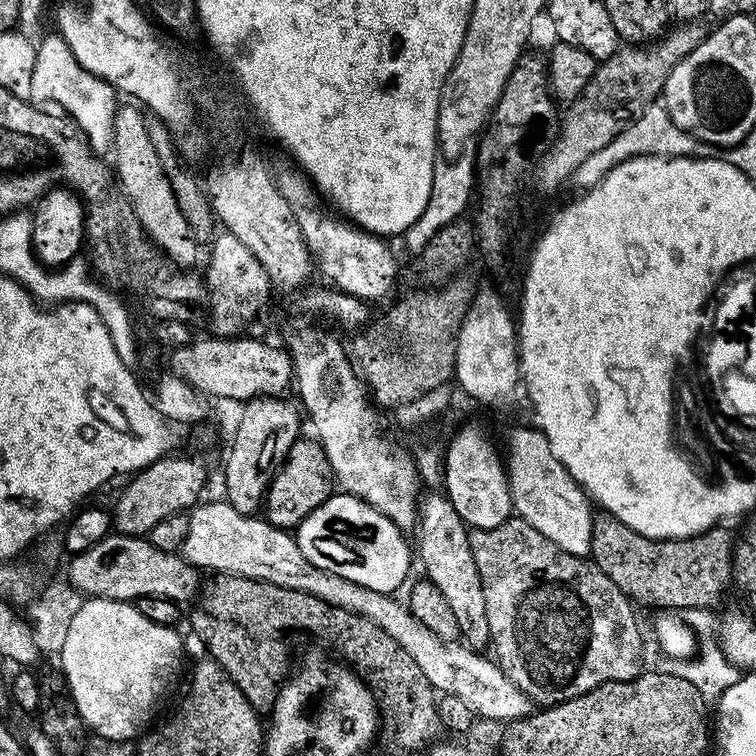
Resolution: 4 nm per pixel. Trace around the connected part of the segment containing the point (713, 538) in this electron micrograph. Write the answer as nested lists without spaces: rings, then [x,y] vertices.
[[[600,514],[593,519],[592,522],[592,550],[591,559],[606,574],[606,578],[610,578],[610,582],[614,582],[614,586],[618,586],[618,590],[622,590],[622,594],[626,594],[629,600],[640,604],[653,604],[656,610],[687,610],[687,609],[715,609],[715,604],[724,596],[724,591],[730,588],[732,581],[732,551],[734,536],[727,532],[727,527],[717,526],[711,528],[709,532],[703,532],[697,536],[691,536],[685,540],[651,540],[642,534],[638,534],[634,530],[630,530],[630,526],[626,526],[622,521],[615,520],[610,515]]]

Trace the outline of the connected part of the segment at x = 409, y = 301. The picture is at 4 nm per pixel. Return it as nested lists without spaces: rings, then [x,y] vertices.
[[[467,272],[457,273],[442,285],[432,287],[432,290],[408,293],[398,303],[390,305],[380,317],[375,317],[363,330],[357,331],[351,342],[347,343],[349,357],[356,360],[359,375],[370,389],[371,399],[381,409],[399,410],[405,404],[413,404],[427,392],[443,389],[443,384],[453,379],[456,340],[478,290],[473,276]]]

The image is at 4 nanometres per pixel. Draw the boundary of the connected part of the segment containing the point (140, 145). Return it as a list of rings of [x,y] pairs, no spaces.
[[[124,102],[113,114],[113,136],[111,151],[116,152],[114,172],[118,177],[120,191],[130,202],[134,214],[138,214],[138,222],[146,230],[152,243],[177,266],[192,266],[196,260],[198,245],[185,215],[178,210],[177,199],[171,189],[170,182],[162,172],[154,147],[150,146],[149,135],[146,134],[143,121],[144,112],[135,103]]]

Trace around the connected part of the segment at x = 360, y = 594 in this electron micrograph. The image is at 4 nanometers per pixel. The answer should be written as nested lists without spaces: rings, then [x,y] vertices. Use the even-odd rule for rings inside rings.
[[[226,502],[203,504],[191,509],[182,549],[184,559],[196,568],[209,568],[212,574],[245,576],[266,584],[276,584],[279,588],[305,591],[330,606],[365,616],[375,626],[386,630],[386,634],[390,634],[390,638],[394,638],[394,642],[398,642],[398,646],[402,646],[402,650],[406,650],[406,654],[418,662],[422,674],[426,674],[437,693],[461,696],[479,719],[499,720],[508,724],[531,715],[534,708],[531,697],[509,679],[499,664],[479,651],[466,650],[463,643],[456,642],[450,646],[449,641],[426,630],[426,626],[414,618],[407,603],[400,601],[399,604],[395,595],[370,590],[366,586],[358,586],[358,582],[350,582],[350,578],[318,570],[318,566],[314,566],[314,562],[302,554],[291,531],[275,528],[259,515],[238,514],[238,510]]]

